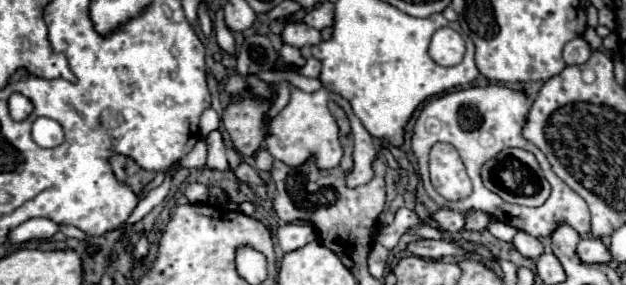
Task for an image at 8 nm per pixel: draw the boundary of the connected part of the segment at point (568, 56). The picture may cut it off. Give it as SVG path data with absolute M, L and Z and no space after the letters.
M584 37L572 39L570 43L564 45L564 51L562 51L562 57L564 57L566 65L582 65L590 59L590 55L592 55L592 49L584 41Z

